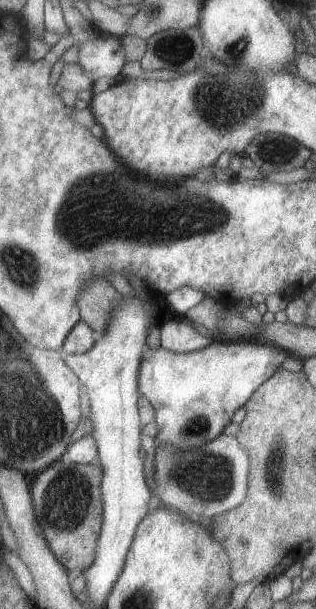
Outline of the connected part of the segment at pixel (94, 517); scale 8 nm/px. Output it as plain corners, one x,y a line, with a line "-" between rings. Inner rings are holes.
63,460
52,464
44,473
37,474
33,485
33,496
38,511
39,523
44,529
45,536
48,538
54,553
62,560
66,567
74,572
79,568
90,569
98,559
98,547
100,547
100,535
104,531
104,514
106,505
104,505
104,478
106,471
100,465
74,464
68,469
68,464

